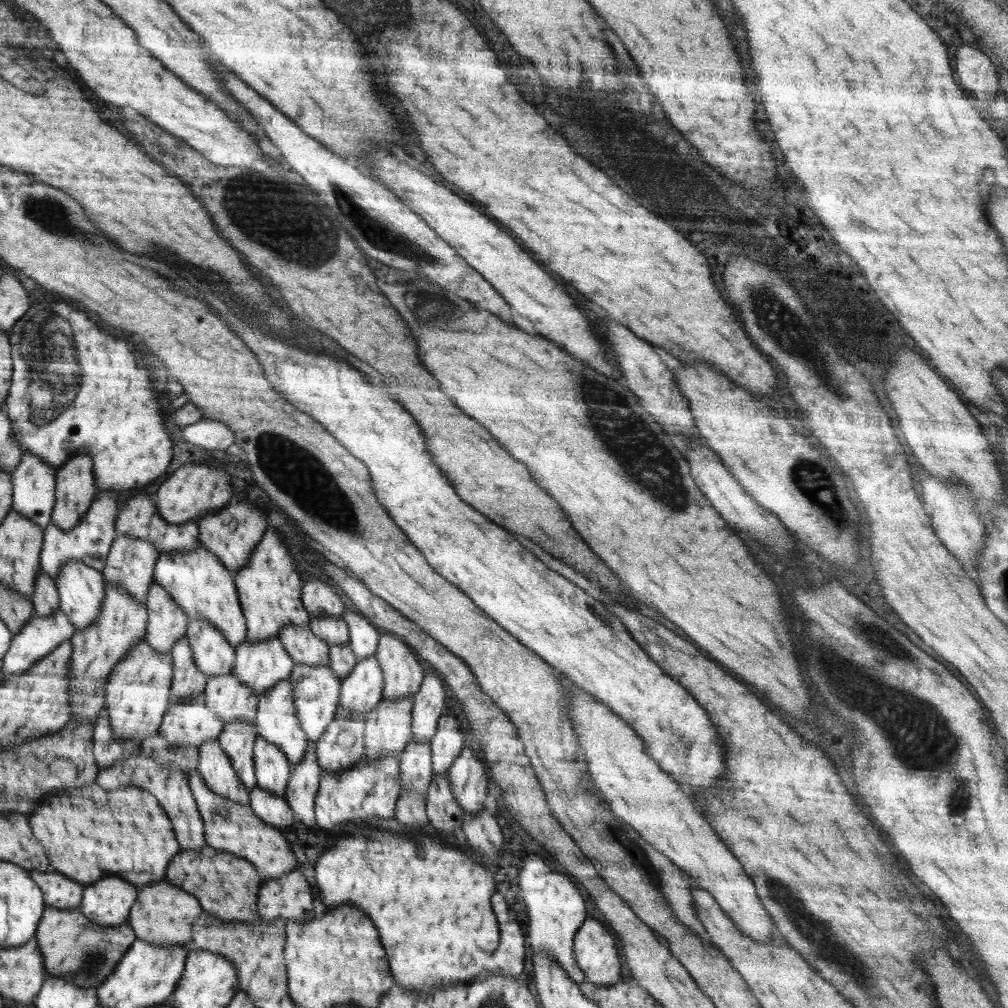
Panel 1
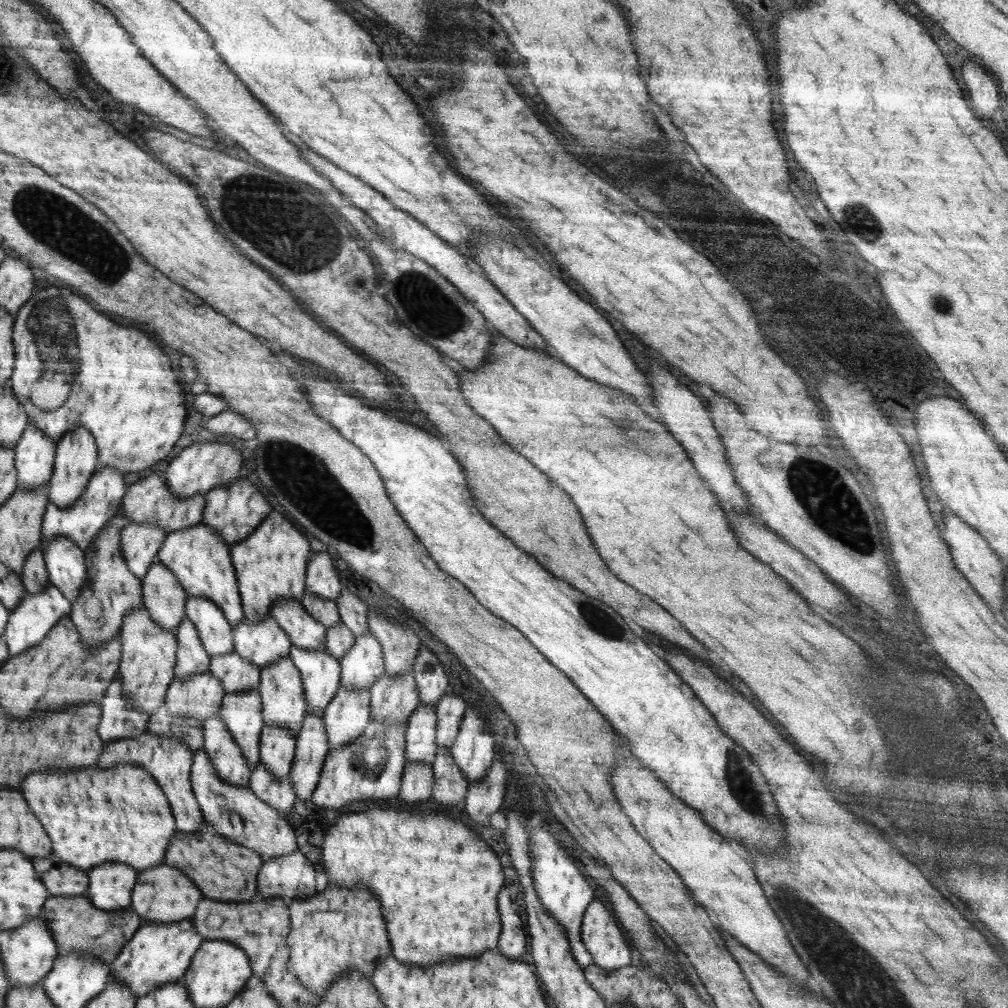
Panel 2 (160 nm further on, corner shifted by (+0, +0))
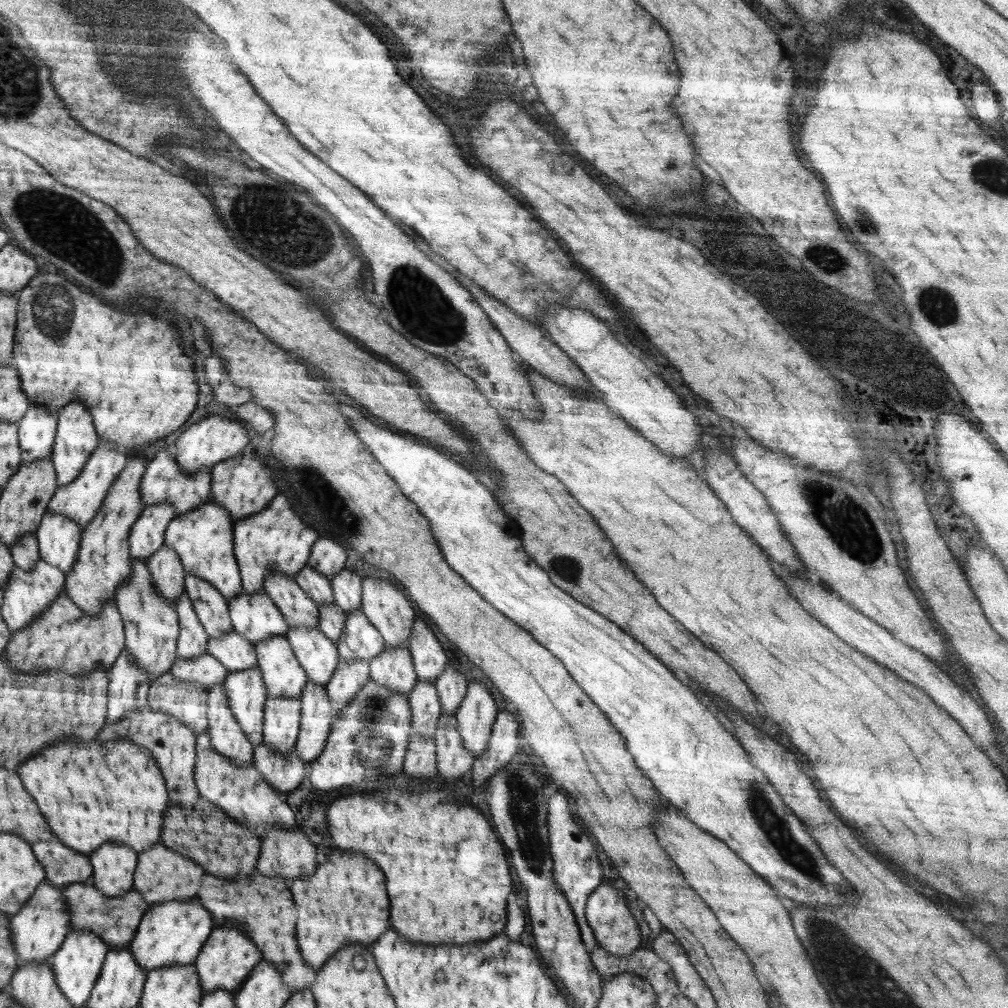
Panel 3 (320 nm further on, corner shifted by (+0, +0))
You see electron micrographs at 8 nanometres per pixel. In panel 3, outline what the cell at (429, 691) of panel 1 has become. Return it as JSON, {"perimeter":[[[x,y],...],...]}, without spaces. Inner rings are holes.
{"perimeter":[[[423,616],[415,620],[408,644],[418,681],[433,683],[447,667],[448,660],[440,641],[426,625],[426,619]]]}

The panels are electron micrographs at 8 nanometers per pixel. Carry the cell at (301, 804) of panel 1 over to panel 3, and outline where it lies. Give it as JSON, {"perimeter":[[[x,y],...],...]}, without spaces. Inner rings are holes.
{"perimeter":[[[310,678],[301,697],[299,735],[294,748],[306,767],[324,750],[335,712],[325,686],[311,682]]]}

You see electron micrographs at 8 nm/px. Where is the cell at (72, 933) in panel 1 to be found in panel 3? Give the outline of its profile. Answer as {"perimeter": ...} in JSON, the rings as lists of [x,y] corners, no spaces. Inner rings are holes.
{"perimeter":[[[72,884],[65,888],[63,897],[67,911],[71,915],[71,928],[77,931],[92,931],[106,942],[110,950],[122,950],[130,947],[130,942],[139,928],[146,912],[146,901],[136,890],[130,890],[122,896],[104,896],[94,885]]]}

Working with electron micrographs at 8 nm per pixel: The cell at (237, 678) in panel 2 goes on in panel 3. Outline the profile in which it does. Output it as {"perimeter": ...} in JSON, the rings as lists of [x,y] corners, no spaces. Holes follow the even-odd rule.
{"perimeter":[[[232,628],[218,639],[210,639],[207,652],[215,656],[229,672],[248,671],[258,666],[258,651],[252,641]]]}

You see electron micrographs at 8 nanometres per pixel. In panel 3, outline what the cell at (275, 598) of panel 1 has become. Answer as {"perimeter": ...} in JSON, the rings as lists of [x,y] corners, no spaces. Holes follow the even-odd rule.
{"perimeter":[[[280,493],[266,510],[236,521],[235,547],[236,558],[240,565],[243,590],[253,593],[265,590],[264,582],[271,572],[282,573],[295,579],[298,571],[310,562],[308,556],[317,542],[319,533],[306,525],[290,508],[290,502],[284,493]]]}

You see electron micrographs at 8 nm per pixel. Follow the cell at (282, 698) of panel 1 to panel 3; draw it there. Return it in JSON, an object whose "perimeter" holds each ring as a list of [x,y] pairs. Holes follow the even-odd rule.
{"perimeter":[[[276,637],[254,645],[267,695],[301,699],[309,677],[298,662],[290,641],[286,637]]]}

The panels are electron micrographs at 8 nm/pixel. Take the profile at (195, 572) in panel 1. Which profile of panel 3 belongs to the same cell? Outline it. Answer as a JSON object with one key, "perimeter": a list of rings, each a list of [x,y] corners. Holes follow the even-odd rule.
{"perimeter":[[[210,498],[210,502],[186,515],[175,515],[165,532],[165,543],[179,553],[186,573],[192,573],[215,585],[229,603],[236,600],[243,590],[241,574],[238,574],[238,559],[232,554],[232,548],[235,547],[232,536],[235,534],[232,534],[230,515],[227,509]]]}

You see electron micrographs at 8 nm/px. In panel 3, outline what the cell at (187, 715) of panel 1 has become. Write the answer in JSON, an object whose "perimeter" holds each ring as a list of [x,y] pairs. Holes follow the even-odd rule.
{"perimeter":[[[208,652],[191,659],[180,659],[177,656],[176,663],[170,671],[177,681],[198,683],[207,691],[216,684],[223,684],[229,673],[229,670]]]}

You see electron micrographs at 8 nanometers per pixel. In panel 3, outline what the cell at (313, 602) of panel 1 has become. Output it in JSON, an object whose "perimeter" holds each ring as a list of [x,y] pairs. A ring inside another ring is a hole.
{"perimeter":[[[320,537],[311,552],[309,565],[332,580],[346,564],[346,550],[332,537]]]}

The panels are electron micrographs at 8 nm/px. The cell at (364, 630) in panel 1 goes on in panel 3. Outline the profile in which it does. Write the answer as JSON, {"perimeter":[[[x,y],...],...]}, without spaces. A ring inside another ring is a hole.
{"perimeter":[[[342,569],[331,581],[336,606],[346,614],[361,610],[362,587],[360,575],[348,569]]]}

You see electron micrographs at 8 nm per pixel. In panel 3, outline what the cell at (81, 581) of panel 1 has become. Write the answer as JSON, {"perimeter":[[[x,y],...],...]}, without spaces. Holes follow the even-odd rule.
{"perimeter":[[[46,512],[35,532],[41,559],[65,574],[72,571],[79,558],[82,532],[83,529],[76,521],[60,513]]]}

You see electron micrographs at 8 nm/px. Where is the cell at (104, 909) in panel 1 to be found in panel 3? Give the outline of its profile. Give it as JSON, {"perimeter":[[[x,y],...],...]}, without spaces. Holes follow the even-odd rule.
{"perimeter":[[[104,844],[100,852],[94,852],[90,857],[95,865],[93,885],[104,896],[122,896],[134,889],[138,853],[130,846]]]}

